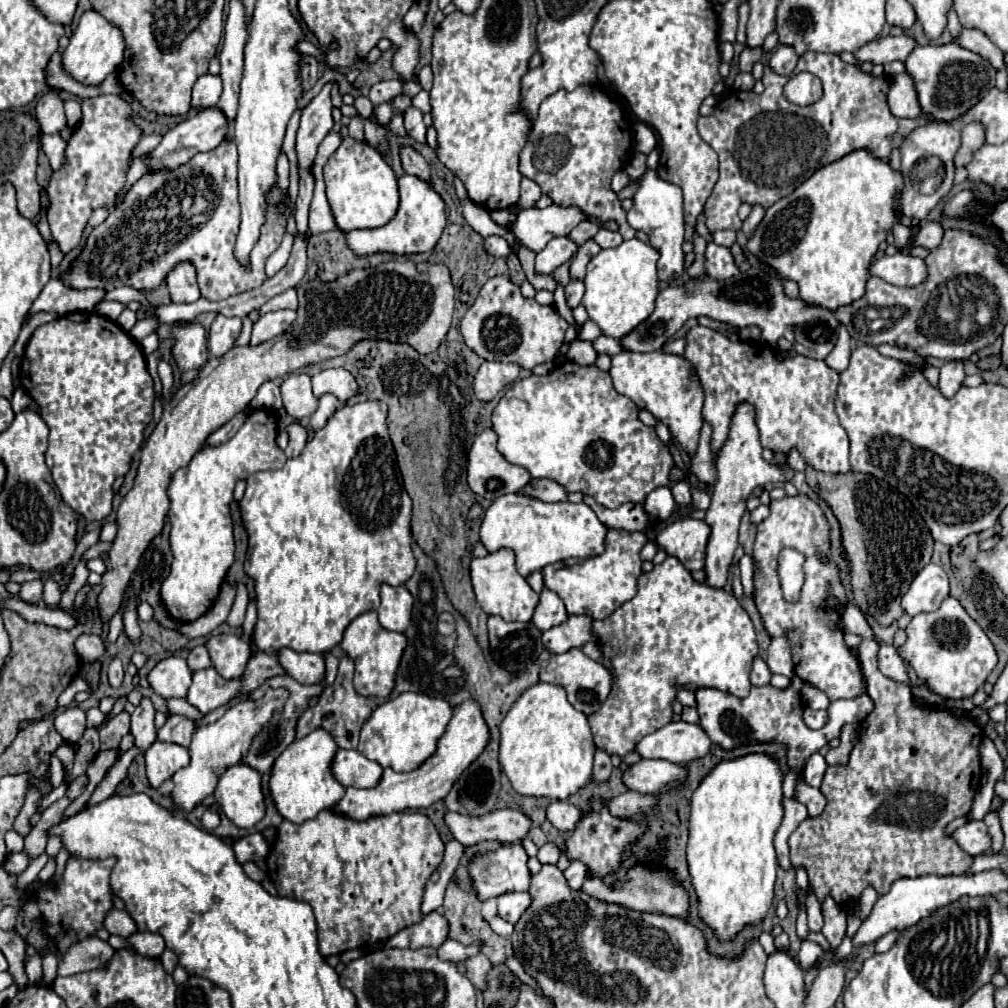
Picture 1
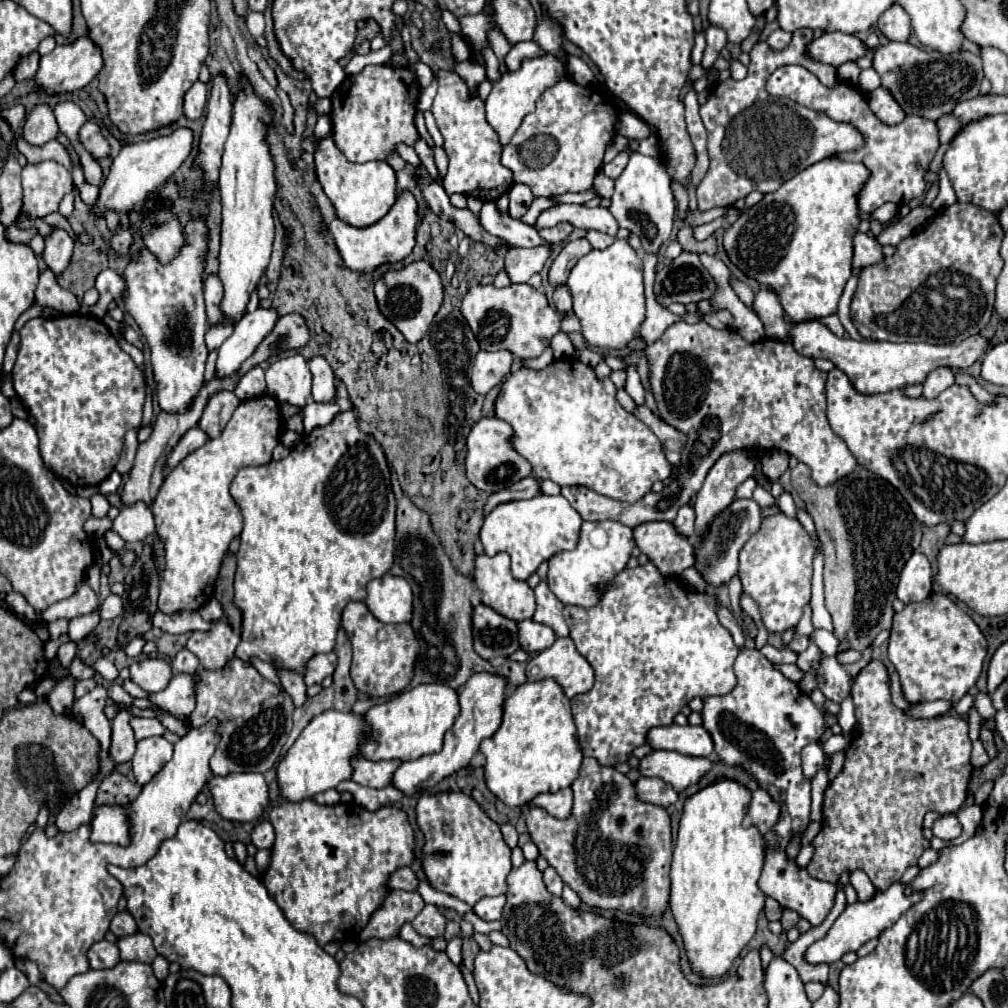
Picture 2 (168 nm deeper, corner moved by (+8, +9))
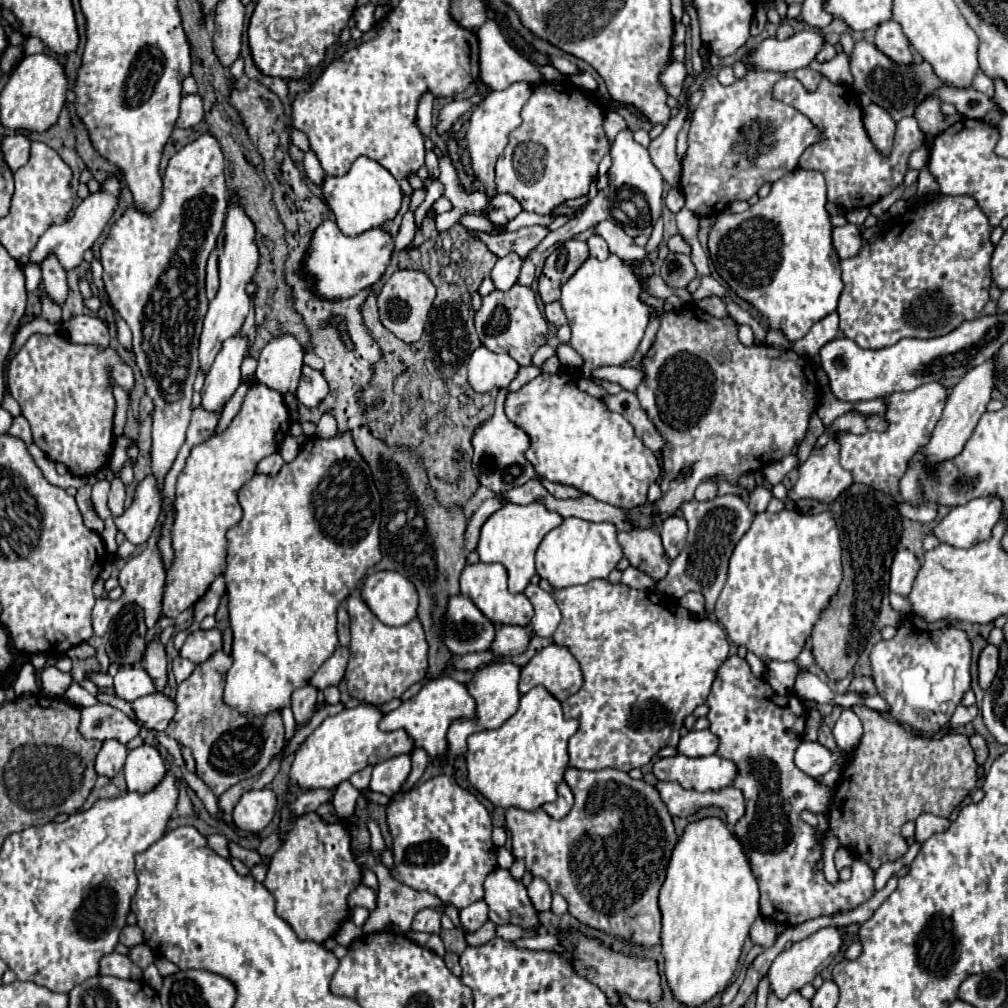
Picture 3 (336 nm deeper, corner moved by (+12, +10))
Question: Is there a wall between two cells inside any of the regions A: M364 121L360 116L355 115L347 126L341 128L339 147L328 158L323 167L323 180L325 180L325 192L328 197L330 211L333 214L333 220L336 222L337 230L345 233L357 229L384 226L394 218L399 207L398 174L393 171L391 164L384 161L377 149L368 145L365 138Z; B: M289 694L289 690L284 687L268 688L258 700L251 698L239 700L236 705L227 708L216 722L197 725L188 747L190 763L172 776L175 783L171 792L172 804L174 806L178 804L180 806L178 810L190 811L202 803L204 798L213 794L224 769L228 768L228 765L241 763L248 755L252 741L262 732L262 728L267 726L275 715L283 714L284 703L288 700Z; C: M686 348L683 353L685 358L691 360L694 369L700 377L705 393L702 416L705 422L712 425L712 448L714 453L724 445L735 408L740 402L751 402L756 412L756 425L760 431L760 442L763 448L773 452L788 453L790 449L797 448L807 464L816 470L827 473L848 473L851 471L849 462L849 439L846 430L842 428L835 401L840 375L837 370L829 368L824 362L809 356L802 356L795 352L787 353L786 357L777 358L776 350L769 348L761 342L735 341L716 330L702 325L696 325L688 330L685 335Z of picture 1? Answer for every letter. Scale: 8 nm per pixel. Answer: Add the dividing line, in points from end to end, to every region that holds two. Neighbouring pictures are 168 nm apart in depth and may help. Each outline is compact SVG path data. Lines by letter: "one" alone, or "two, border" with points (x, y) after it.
A: two, border (346, 126), (347, 133), (351, 137), (367, 145)
B: one
C: one

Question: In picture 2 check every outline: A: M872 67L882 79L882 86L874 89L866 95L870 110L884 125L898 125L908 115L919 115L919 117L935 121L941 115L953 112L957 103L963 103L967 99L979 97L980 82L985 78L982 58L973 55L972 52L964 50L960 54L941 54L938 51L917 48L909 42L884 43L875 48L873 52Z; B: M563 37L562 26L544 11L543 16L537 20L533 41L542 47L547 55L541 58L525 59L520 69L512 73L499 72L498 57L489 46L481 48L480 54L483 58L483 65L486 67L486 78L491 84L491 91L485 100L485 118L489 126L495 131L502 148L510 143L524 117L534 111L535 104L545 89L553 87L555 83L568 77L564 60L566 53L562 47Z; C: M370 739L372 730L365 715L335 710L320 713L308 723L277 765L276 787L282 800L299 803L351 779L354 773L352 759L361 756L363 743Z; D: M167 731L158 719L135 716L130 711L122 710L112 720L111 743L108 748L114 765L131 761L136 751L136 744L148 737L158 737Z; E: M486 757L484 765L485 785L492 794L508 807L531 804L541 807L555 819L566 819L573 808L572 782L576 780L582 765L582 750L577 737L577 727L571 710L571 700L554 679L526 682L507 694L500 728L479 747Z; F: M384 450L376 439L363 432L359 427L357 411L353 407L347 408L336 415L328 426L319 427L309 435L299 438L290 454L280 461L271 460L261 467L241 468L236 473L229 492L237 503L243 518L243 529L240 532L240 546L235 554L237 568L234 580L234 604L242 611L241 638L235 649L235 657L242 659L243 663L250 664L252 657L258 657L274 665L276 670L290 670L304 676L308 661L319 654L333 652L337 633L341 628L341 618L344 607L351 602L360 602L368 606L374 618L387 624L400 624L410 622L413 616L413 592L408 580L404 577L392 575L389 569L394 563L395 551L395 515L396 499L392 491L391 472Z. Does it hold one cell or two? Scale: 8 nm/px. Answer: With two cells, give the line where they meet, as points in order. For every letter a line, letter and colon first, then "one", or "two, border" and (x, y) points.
A: two, border (880, 86), (888, 92), (906, 116)
B: one
C: one
D: two, border (135, 716), (128, 721), (128, 725), (136, 742)
E: two, border (570, 788), (561, 788), (555, 792), (541, 792), (531, 803)
F: two, border (388, 572), (373, 578), (366, 585), (366, 596), (363, 601)

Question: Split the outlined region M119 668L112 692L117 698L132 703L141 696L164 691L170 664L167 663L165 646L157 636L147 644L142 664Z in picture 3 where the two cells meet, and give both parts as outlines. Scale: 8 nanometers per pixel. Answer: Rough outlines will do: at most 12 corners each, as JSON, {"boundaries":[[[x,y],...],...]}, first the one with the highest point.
{"boundaries":[[[158,636],[147,644],[142,666],[156,691],[167,683],[165,646]],[[142,664],[119,667],[112,692],[132,703],[156,691]]]}

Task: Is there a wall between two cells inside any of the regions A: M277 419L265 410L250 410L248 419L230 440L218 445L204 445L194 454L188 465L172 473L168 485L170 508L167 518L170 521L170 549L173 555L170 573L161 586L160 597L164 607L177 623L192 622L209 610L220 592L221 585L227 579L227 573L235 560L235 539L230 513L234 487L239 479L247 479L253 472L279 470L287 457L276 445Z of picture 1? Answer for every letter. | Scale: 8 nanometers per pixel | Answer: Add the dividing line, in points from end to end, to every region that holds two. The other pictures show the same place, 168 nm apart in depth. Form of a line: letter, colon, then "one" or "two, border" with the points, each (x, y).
A: one

